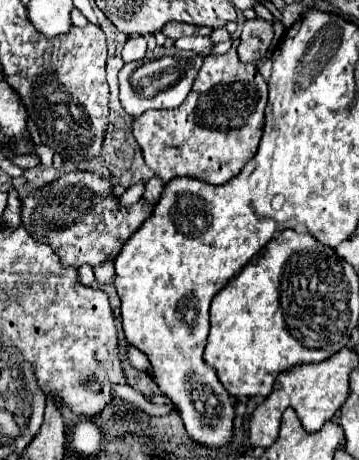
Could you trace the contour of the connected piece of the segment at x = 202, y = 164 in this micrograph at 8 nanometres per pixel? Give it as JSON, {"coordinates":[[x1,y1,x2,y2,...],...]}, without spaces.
{"coordinates":[[231,48,225,54,211,54,195,78,195,84,185,102,173,110,149,110,133,120,133,136,143,150,147,166,163,180,175,176,191,176,205,184,221,186,237,176,243,166,255,156,263,136,263,112,267,104,267,84,257,72,255,64,241,64,237,52]]}

